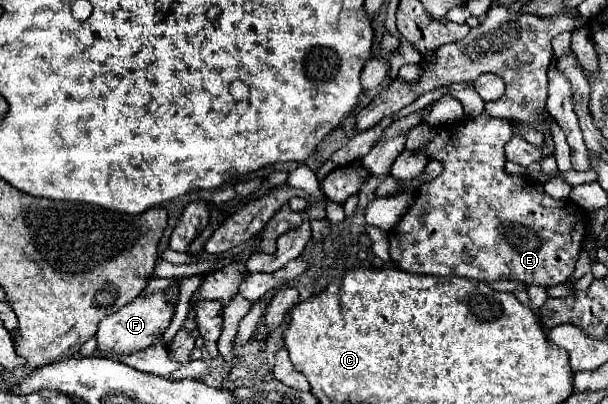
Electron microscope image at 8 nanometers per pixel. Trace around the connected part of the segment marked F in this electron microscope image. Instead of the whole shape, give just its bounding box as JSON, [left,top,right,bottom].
[96,291,172,357]

